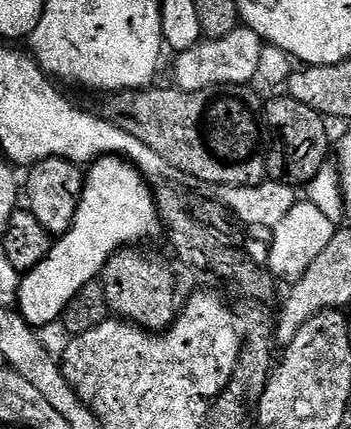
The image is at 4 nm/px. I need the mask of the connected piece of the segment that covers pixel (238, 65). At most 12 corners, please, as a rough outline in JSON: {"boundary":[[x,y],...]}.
{"boundary":[[241,24],[180,51],[176,89],[243,86],[263,43]]}

